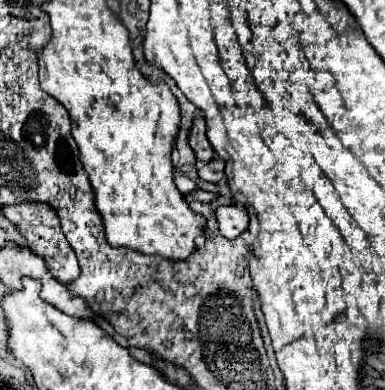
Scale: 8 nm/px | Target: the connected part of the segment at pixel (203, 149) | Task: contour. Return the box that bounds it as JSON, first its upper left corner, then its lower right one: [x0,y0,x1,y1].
[189,116,215,162]

